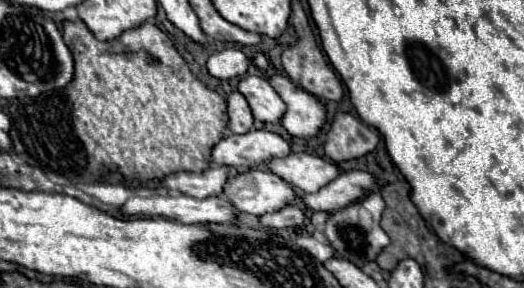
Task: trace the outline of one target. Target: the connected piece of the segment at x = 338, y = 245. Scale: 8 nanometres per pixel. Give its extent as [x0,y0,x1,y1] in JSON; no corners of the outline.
[323,193,389,267]

